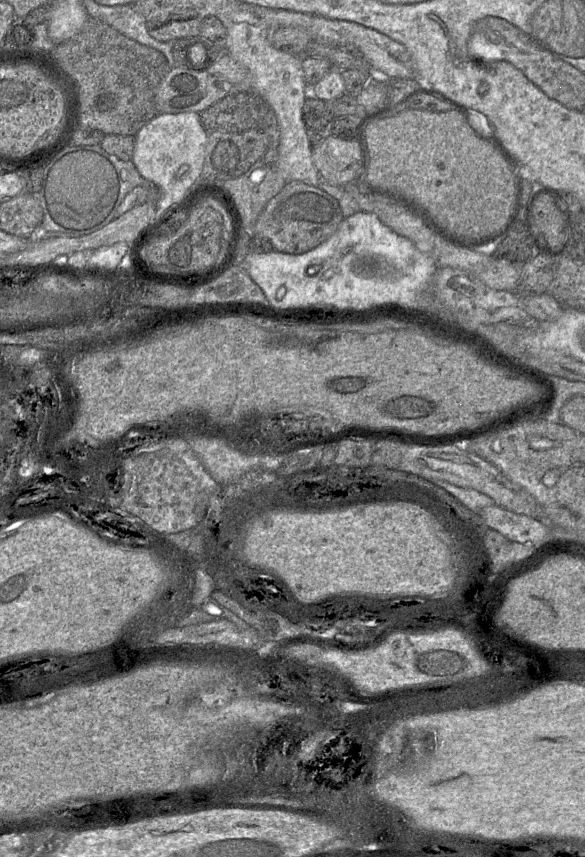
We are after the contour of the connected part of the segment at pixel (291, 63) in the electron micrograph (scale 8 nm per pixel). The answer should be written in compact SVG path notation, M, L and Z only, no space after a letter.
M245 22L227 26L226 53L245 66L252 75L252 90L261 95L275 113L280 129L279 158L276 162L286 184L302 181L318 187L322 178L312 162L312 146L303 119L303 106L310 95L302 68L302 58L279 50L270 40L271 28Z

